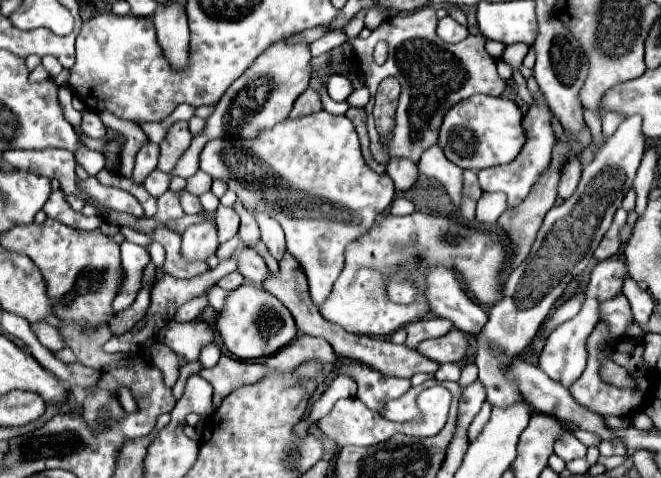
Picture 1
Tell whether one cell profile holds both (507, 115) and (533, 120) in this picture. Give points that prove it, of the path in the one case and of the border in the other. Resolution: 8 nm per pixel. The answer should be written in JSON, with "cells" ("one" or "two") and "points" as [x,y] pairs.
{"cells":"two","points":[[477,171],[485,170],[492,166],[509,164],[518,156],[526,141],[523,128],[521,127],[523,115]]}

